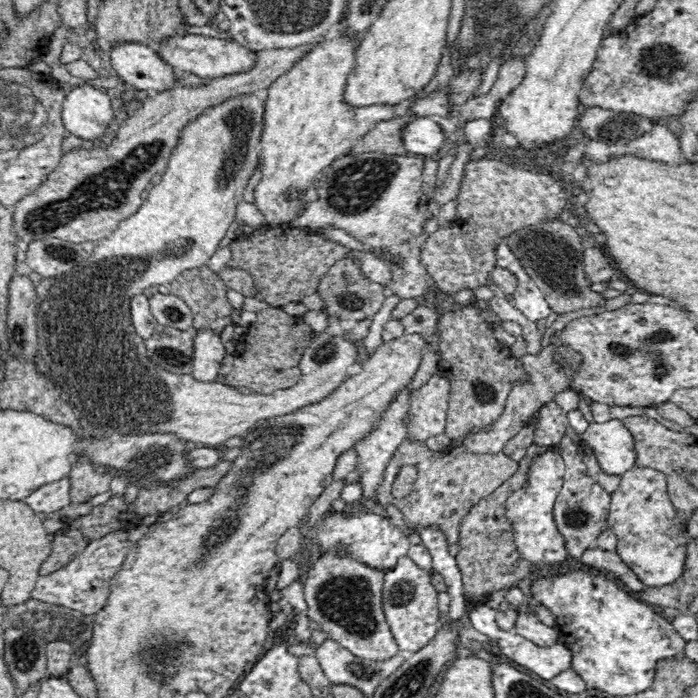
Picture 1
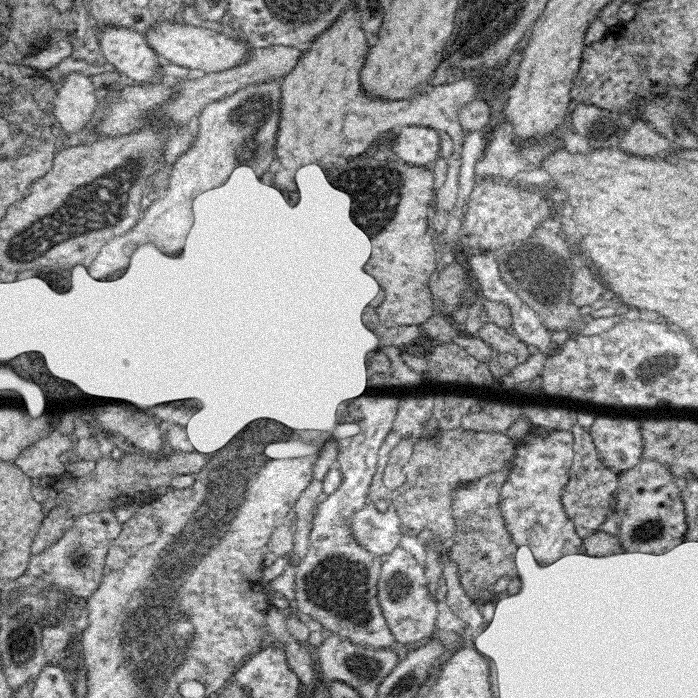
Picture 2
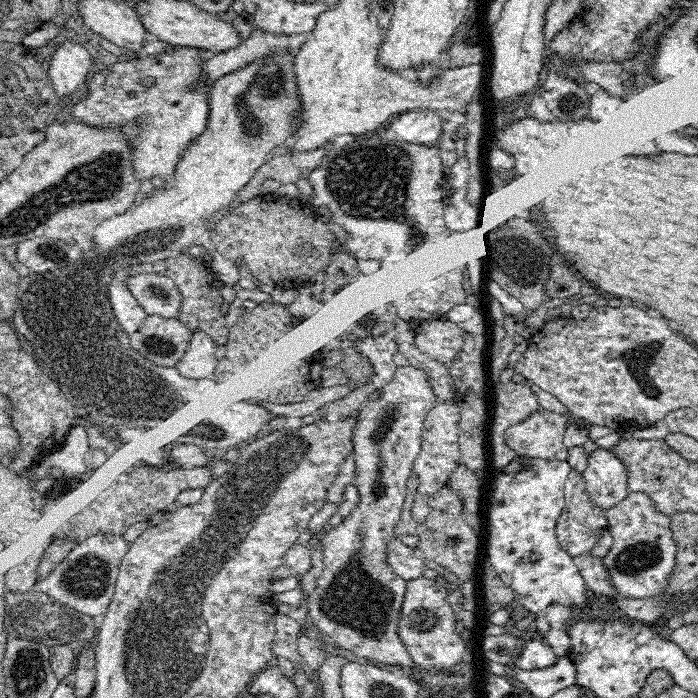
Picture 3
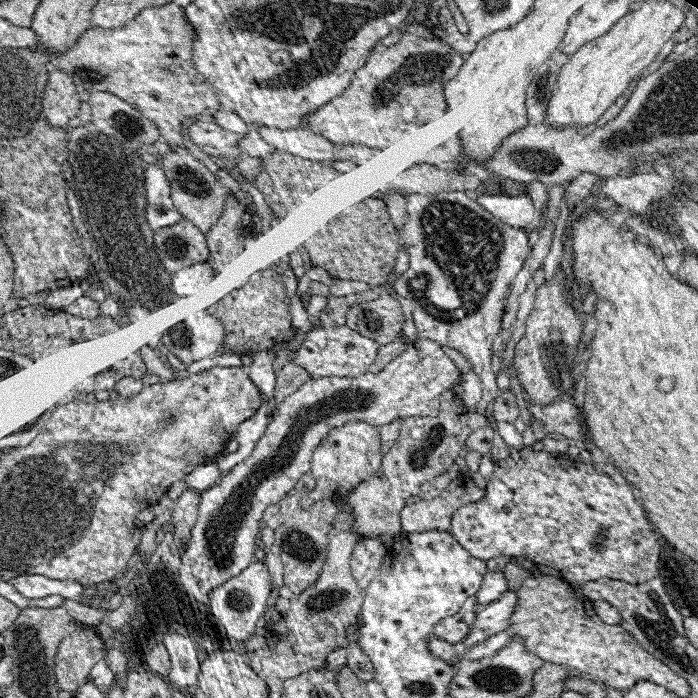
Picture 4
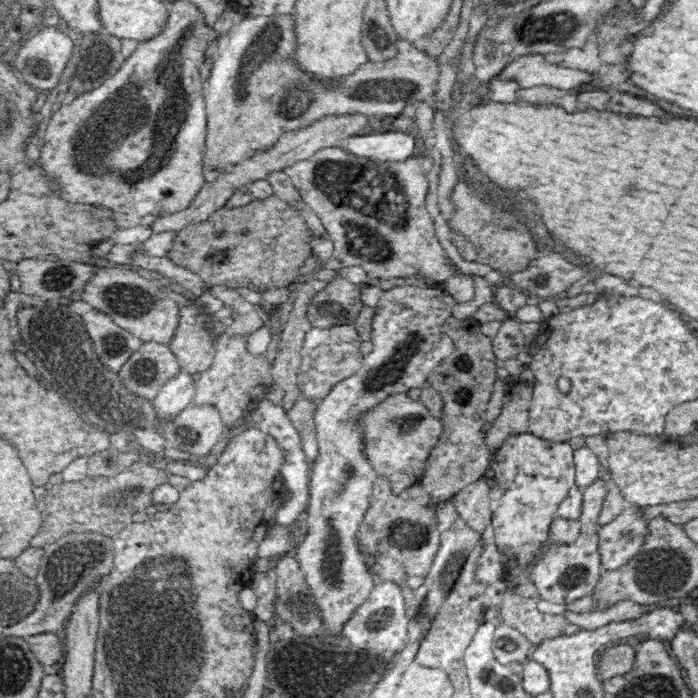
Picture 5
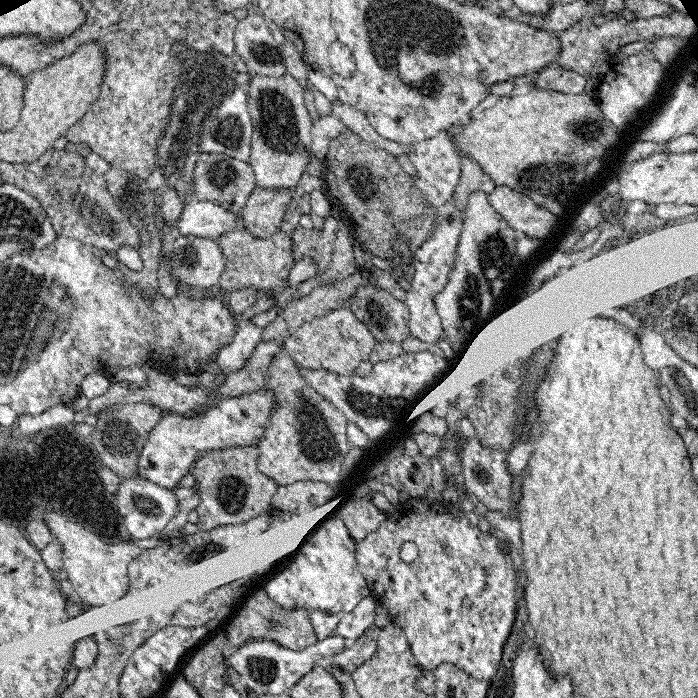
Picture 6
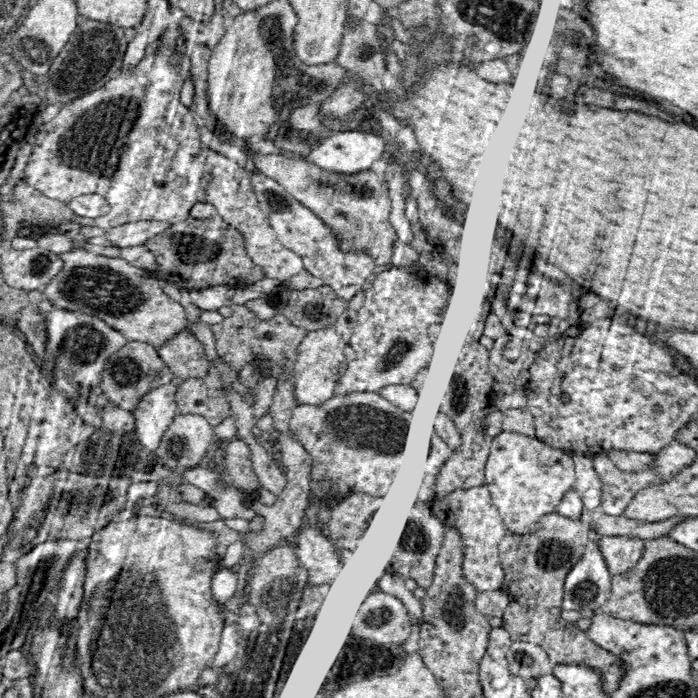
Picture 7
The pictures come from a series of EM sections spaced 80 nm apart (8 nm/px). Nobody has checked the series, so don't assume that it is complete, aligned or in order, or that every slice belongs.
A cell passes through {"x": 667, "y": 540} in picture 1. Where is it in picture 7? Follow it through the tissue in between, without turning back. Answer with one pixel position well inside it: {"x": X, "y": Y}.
{"x": 621, "y": 554}

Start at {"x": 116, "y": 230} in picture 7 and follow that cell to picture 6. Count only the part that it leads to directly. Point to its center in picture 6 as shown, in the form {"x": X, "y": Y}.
{"x": 353, "y": 121}

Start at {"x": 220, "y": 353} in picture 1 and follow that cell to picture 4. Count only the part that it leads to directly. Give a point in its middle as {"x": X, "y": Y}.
{"x": 195, "y": 282}

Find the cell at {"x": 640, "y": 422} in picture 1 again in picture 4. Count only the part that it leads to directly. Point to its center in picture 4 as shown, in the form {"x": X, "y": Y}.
{"x": 554, "y": 617}

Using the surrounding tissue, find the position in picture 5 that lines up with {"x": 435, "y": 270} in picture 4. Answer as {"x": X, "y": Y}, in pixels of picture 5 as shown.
{"x": 355, "y": 226}

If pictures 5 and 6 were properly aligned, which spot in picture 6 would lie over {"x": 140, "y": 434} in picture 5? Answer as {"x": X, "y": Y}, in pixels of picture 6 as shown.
{"x": 170, "y": 204}

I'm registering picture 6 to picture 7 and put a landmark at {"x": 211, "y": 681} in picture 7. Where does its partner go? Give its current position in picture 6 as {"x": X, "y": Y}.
{"x": 3, "y": 417}

